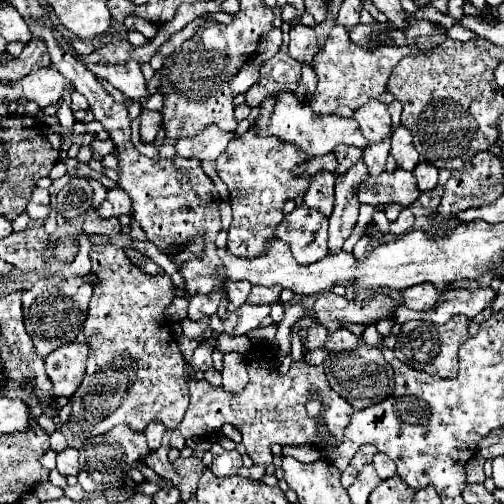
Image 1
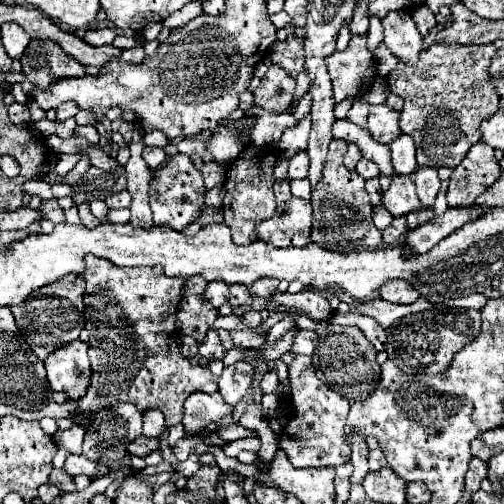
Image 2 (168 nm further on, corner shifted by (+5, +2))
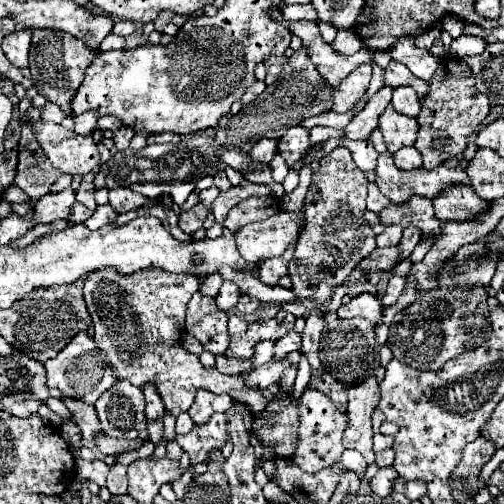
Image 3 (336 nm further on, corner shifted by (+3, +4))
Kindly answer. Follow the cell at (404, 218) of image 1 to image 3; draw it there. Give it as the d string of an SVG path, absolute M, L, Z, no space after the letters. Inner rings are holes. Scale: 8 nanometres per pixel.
M399 226L385 228L385 232L377 236L377 248L397 246L397 244L399 244L399 240L401 240L401 234L403 234L403 228L399 228Z

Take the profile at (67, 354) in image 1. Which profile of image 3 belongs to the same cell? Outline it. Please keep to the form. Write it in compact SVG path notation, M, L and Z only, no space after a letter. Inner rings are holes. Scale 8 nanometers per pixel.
M79 332L55 358L45 362L47 368L47 384L49 388L61 390L65 396L75 396L75 400L83 400L85 404L95 404L97 398L115 384L113 370L105 358L105 354L95 346L93 338L87 332Z

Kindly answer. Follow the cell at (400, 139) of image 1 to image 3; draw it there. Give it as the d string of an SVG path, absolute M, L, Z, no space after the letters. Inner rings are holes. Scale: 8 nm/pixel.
M407 146L407 148L401 148L399 152L395 152L395 154L393 154L393 160L395 160L395 164L397 164L401 170L421 168L419 150L413 148L413 146Z

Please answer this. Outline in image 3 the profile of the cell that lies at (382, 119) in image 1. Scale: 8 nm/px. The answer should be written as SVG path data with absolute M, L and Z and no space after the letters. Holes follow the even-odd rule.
M387 106L385 112L379 116L379 130L383 132L385 144L389 152L397 152L403 146L413 146L413 130L417 130L417 120L411 116L403 116Z

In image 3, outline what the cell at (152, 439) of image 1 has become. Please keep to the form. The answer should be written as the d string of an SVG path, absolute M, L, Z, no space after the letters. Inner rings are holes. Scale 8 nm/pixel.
M145 386L143 388L143 394L145 394L145 402L147 402L147 408L145 408L145 416L147 420L163 420L165 416L165 406L155 390L155 386Z

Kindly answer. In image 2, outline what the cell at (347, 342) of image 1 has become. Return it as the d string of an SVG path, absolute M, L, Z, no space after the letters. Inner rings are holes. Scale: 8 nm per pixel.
M299 330L293 338L293 344L291 344L291 352L293 354L307 354L311 356L313 354L313 346L315 346L315 338L317 334L313 330Z

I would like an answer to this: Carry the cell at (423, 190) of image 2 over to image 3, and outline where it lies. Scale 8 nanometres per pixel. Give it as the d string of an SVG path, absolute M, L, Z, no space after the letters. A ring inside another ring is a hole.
M455 184L455 188L447 188L447 192L443 192L443 196L435 196L433 200L433 208L435 208L435 216L439 216L439 220L469 220L479 216L483 210L487 210L489 202L481 200L471 186L463 188L459 184Z

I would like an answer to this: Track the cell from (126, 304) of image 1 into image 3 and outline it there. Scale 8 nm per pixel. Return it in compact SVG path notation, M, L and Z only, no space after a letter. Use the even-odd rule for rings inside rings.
M115 268L89 272L83 292L95 326L93 340L105 352L111 368L115 368L117 380L131 380L139 388L153 382L171 416L187 412L195 400L195 392L207 388L213 394L225 392L237 402L251 406L251 416L259 418L271 404L261 390L245 388L239 376L225 376L215 368L205 368L195 354L185 352L181 346L187 302L197 290L197 276L169 274L161 268L143 268L133 274L119 274Z

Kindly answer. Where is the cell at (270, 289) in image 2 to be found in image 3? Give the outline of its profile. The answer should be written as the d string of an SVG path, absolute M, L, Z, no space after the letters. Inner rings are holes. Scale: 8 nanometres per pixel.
M291 246L291 248L287 248L285 254L281 254L277 258L271 258L271 260L265 260L259 266L259 280L267 286L275 286L279 282L279 278L287 274L287 264L293 258L293 250L295 248Z

